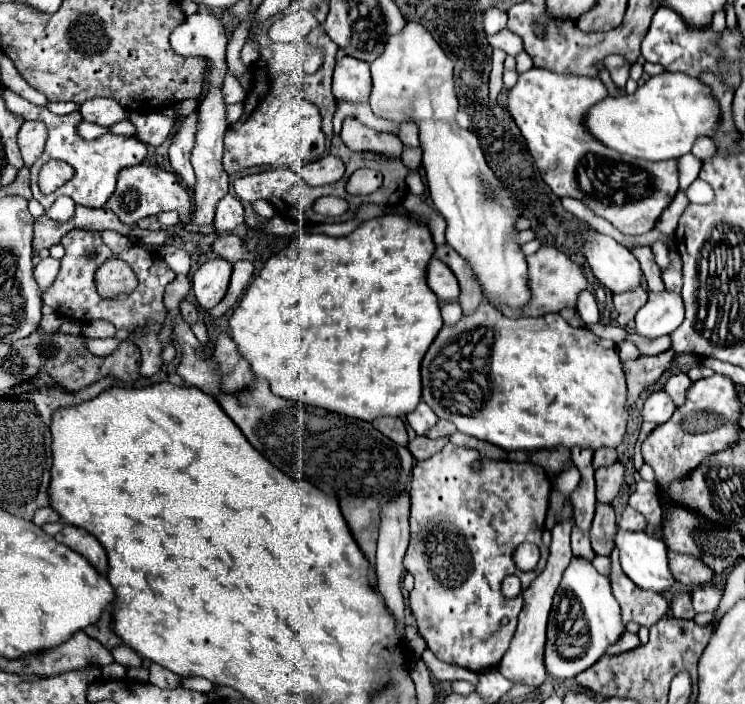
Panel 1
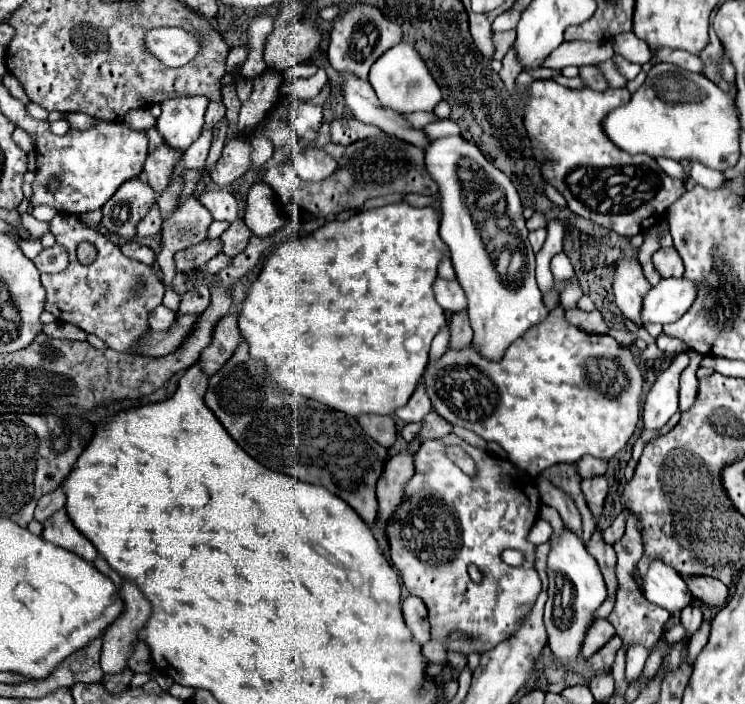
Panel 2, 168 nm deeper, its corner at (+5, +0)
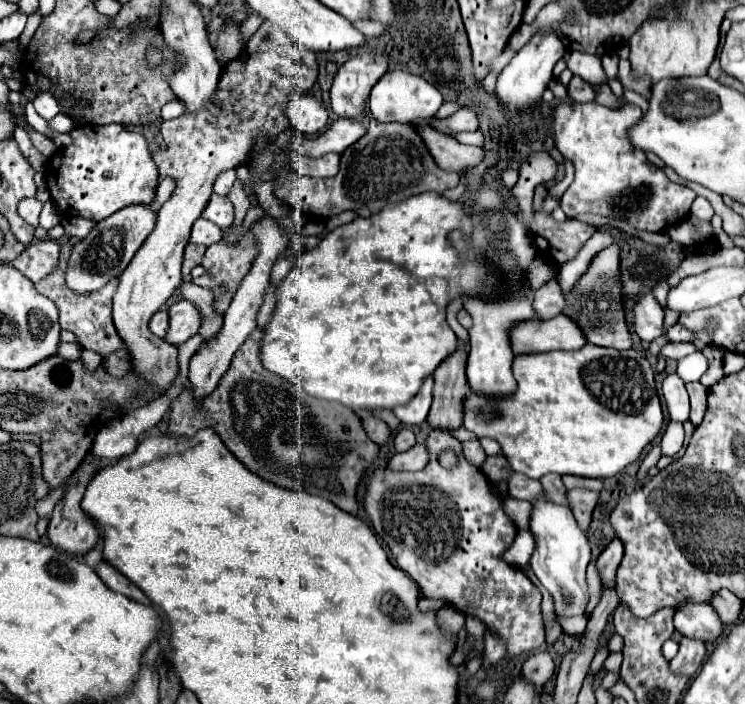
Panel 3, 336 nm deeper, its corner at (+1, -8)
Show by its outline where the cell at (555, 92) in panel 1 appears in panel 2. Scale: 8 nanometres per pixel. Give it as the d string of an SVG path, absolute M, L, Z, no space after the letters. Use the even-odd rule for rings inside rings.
M553 80L533 82L523 96L523 122L543 176L563 194L571 212L623 236L635 236L655 226L667 208L685 194L683 180L667 176L647 154L631 156L623 152L605 134L605 116L627 104L629 98L627 88L607 88L605 92L589 88L571 90ZM627 166L635 168L631 170ZM607 168L619 168L619 174L605 174Z

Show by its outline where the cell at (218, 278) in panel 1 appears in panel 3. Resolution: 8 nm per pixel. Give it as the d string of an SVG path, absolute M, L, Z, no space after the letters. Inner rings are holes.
M179 300L169 308L169 332L165 336L165 340L169 344L183 344L187 338L195 336L199 332L199 322L201 322L201 314L199 308L193 302L187 300Z

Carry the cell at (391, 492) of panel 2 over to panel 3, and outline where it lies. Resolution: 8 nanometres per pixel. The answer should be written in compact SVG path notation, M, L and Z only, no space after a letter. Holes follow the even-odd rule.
M415 444L407 452L395 454L389 460L389 470L395 470L395 472L415 472L415 470L423 470L425 464L427 464L427 460L429 460L429 456L427 456L425 444Z

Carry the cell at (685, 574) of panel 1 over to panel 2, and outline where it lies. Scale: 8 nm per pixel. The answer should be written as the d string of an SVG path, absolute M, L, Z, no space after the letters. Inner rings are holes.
M695 576L695 578L685 578L689 590L693 592L693 596L697 600L701 600L703 604L711 606L711 608L717 608L721 606L727 596L729 596L729 588L717 580L717 578L711 578L711 576Z

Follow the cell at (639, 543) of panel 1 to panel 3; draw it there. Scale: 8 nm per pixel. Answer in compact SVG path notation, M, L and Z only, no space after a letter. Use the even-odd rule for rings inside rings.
M681 602L675 608L675 628L683 636L699 638L703 642L711 642L721 634L721 620L711 604L697 604L697 602Z

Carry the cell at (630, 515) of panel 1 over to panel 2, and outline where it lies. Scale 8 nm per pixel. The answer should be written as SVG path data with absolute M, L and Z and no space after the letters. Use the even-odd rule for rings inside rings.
M619 514L619 516L613 520L613 524L603 532L603 540L605 540L607 544L615 544L615 542L623 536L623 532L625 532L625 514Z

